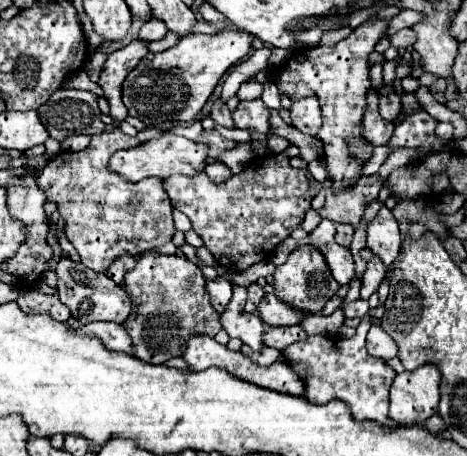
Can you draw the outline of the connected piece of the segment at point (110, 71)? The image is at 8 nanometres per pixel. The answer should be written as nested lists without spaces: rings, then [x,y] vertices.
[[[132,40],[126,48],[120,48],[112,54],[108,54],[108,60],[104,64],[104,70],[100,74],[100,88],[104,90],[106,100],[110,102],[110,116],[114,120],[126,118],[126,106],[122,104],[122,82],[128,76],[128,72],[148,54],[148,42],[146,40]]]

